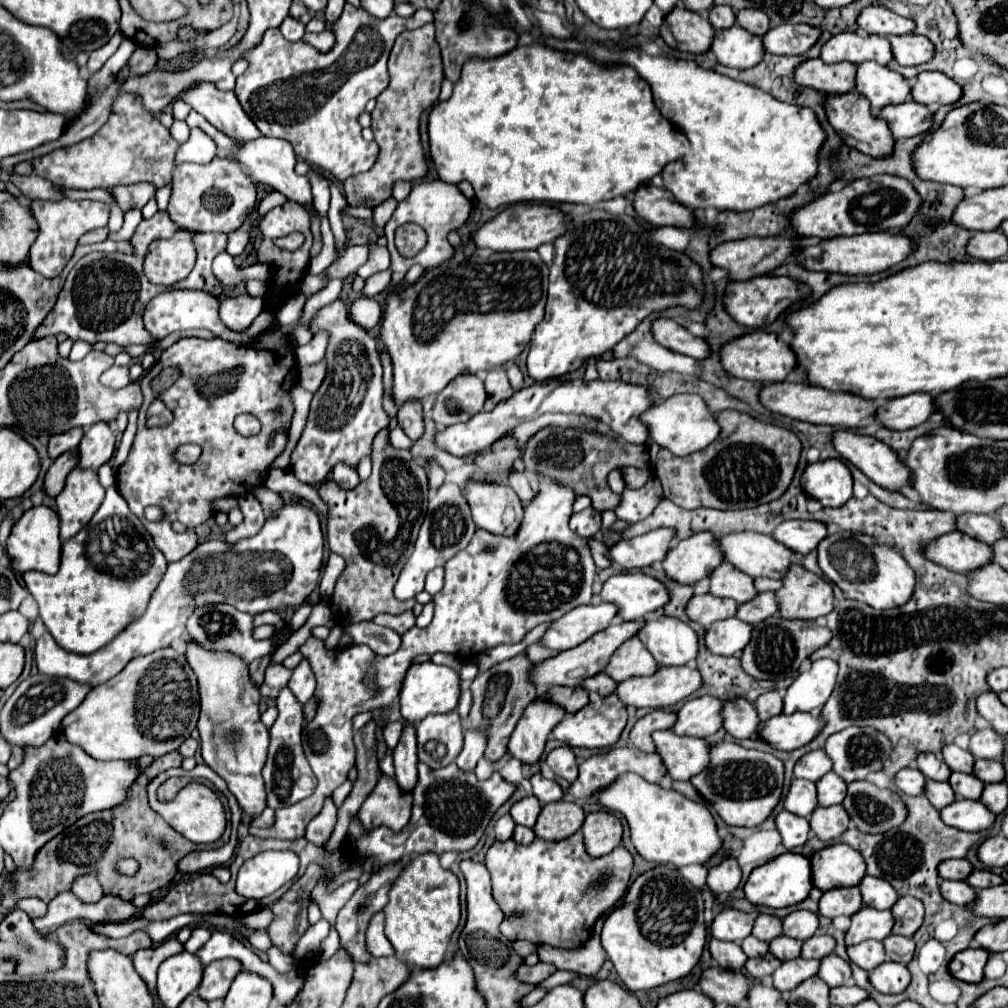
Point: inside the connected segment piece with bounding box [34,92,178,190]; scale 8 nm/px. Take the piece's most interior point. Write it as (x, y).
(133, 146)

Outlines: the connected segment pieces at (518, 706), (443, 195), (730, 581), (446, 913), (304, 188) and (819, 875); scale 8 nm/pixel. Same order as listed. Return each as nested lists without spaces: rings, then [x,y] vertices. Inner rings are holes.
[[[520,652],[518,656],[514,656],[514,658],[510,658],[510,660],[504,660],[504,662],[500,662],[500,664],[494,664],[494,666],[492,666],[490,670],[486,670],[486,672],[480,672],[480,674],[474,678],[472,686],[470,686],[472,696],[474,696],[474,704],[472,704],[472,710],[470,710],[470,714],[468,714],[468,718],[470,718],[470,728],[474,728],[474,730],[486,728],[486,730],[488,730],[488,734],[486,734],[486,738],[488,738],[488,748],[486,748],[486,754],[484,754],[484,756],[486,756],[490,762],[500,760],[500,758],[506,754],[506,750],[508,750],[508,738],[510,738],[514,726],[518,724],[524,708],[538,696],[536,686],[530,682],[530,670],[532,670],[532,666],[534,666],[534,662],[528,660],[526,652]],[[490,686],[502,686],[502,690],[506,690],[506,692],[504,692],[504,698],[502,698],[500,704],[498,704],[498,708],[486,708],[486,692],[490,690]]]
[[[442,180],[418,182],[418,184],[414,184],[410,196],[408,196],[406,200],[398,202],[396,212],[392,214],[390,222],[384,226],[384,234],[386,234],[386,238],[388,238],[388,250],[390,250],[390,256],[392,256],[392,270],[394,270],[390,286],[398,286],[398,284],[402,282],[402,278],[406,276],[406,270],[408,270],[410,266],[414,266],[414,264],[424,264],[426,268],[432,268],[432,266],[438,266],[440,262],[448,260],[454,250],[452,250],[452,246],[448,244],[446,236],[448,236],[450,230],[456,230],[456,228],[460,228],[460,226],[466,222],[466,218],[470,216],[470,210],[472,210],[472,202],[470,202],[468,198],[464,198],[464,194],[462,194],[462,192],[458,190],[458,186],[454,186],[454,184],[446,184],[446,182],[442,182]],[[406,222],[420,224],[420,226],[426,230],[426,234],[428,234],[426,246],[424,246],[416,256],[412,256],[412,258],[400,256],[398,250],[396,250],[396,246],[394,246],[394,232],[396,232],[398,226],[402,226],[402,224],[406,224]]]
[[[724,562],[710,576],[710,594],[718,598],[732,598],[744,604],[756,598],[758,590],[754,588],[752,576],[744,574],[742,570],[736,570],[730,562]]]
[[[424,852],[414,856],[390,888],[390,900],[384,908],[386,936],[398,956],[404,956],[412,968],[436,968],[442,964],[450,936],[460,922],[460,884],[458,878],[440,866],[438,854]]]
[[[258,138],[256,142],[248,142],[248,146],[240,150],[240,164],[252,170],[252,178],[256,178],[256,182],[268,184],[272,190],[282,192],[292,202],[298,202],[302,206],[312,206],[310,182],[306,176],[294,174],[294,150],[290,148],[288,142],[276,138]]]
[[[848,844],[828,846],[812,856],[812,882],[820,890],[858,886],[866,876],[862,854]]]

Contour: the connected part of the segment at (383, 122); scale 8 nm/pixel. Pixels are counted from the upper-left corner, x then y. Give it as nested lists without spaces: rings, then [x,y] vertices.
[[[424,24],[416,30],[402,32],[388,60],[390,84],[376,98],[376,108],[372,110],[372,132],[374,140],[380,146],[380,158],[372,170],[348,178],[342,188],[350,206],[368,206],[374,208],[392,196],[392,186],[398,180],[416,182],[428,176],[428,162],[420,142],[420,116],[426,108],[436,104],[440,86],[444,80],[440,46],[434,36],[434,24]]]

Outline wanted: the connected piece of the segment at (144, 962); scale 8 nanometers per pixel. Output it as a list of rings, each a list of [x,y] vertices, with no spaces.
[[[172,936],[172,938],[164,940],[162,944],[158,944],[154,948],[148,948],[148,950],[138,950],[132,956],[134,968],[144,978],[144,982],[148,984],[148,990],[150,992],[154,992],[154,988],[156,988],[156,970],[158,970],[158,966],[166,958],[170,958],[174,954],[180,954],[182,950],[184,950],[184,946],[178,942],[176,936]]]

